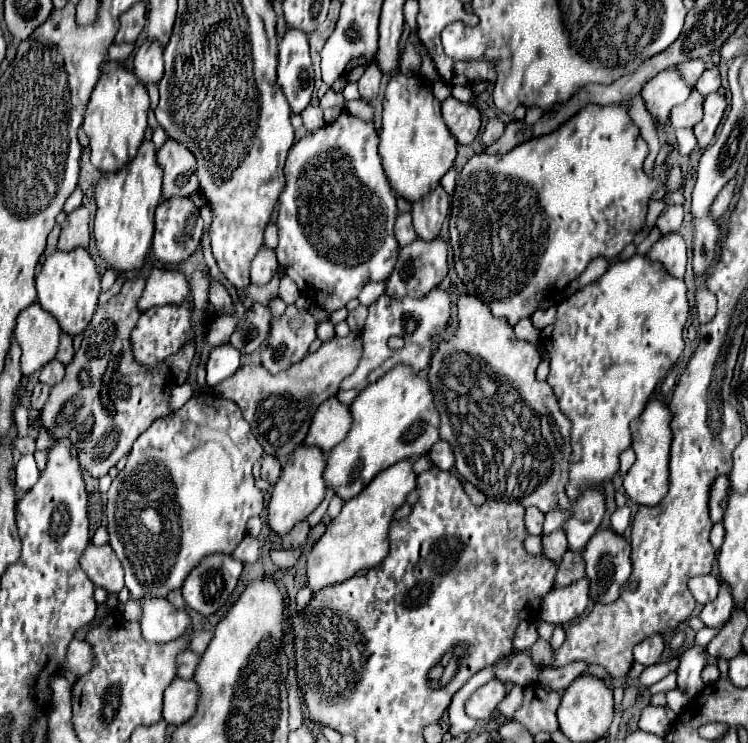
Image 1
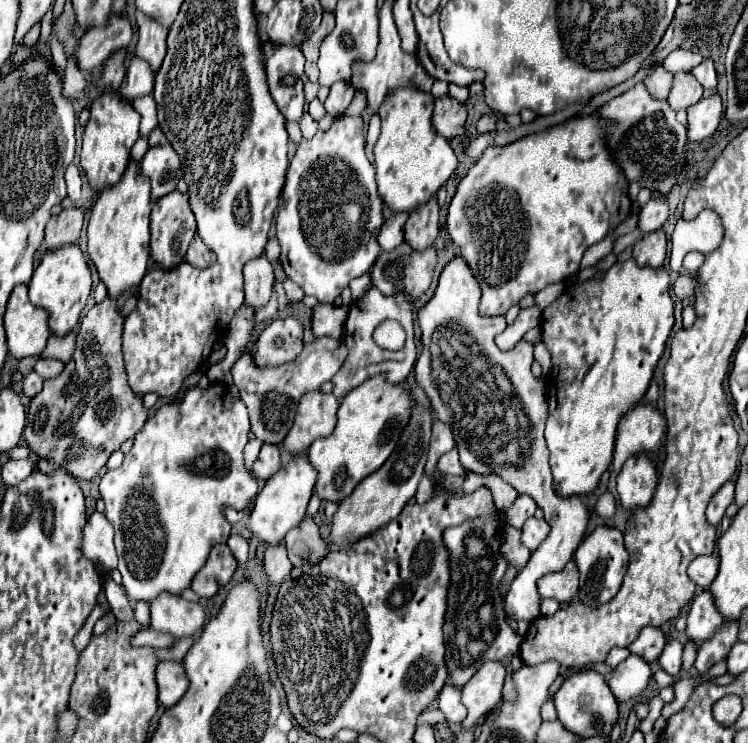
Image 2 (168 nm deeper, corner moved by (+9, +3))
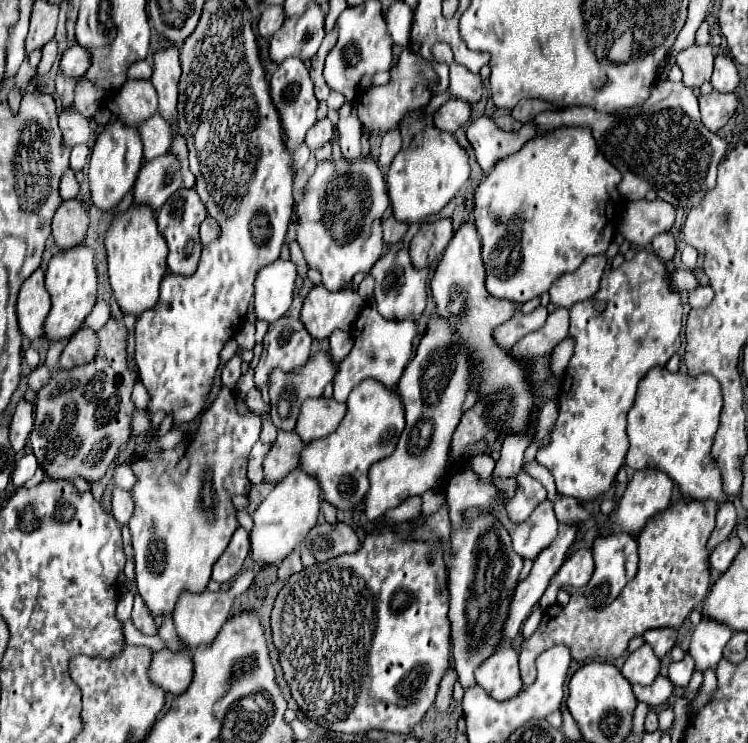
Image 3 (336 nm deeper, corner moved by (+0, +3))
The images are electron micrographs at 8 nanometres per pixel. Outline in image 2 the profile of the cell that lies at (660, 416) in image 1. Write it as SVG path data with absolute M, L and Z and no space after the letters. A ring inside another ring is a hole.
M634 455L618 473L618 497L622 509L646 507L658 485L658 465L650 455Z

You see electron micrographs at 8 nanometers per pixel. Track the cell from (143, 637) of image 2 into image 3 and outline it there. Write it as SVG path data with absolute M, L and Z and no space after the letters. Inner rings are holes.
M135 595L131 621L133 621L135 629L141 631L143 635L157 635L157 621L155 621L155 617L151 615L151 611L147 609L145 601L139 595Z

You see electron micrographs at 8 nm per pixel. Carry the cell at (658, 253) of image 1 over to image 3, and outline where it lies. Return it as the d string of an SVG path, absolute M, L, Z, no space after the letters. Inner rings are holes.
M669 231L657 235L657 237L653 239L653 243L651 243L651 251L653 251L661 261L671 261L671 259L675 257L675 251L677 251L673 235L671 235Z

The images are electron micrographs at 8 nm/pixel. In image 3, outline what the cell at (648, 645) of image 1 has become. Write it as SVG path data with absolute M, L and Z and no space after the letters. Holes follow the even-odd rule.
M651 629L651 631L643 633L643 639L647 645L651 645L653 653L659 659L663 659L675 647L677 631L675 629Z

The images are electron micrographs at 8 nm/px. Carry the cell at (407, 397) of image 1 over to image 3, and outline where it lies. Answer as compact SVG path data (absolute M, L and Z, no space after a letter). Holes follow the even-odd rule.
M365 379L349 395L349 399L347 399L347 415L341 421L341 425L337 427L337 431L327 435L327 437L323 437L323 439L313 441L311 445L307 445L301 451L301 467L305 469L305 473L313 475L319 481L325 501L329 501L337 509L351 511L353 507L357 507L361 503L361 499L365 497L365 493L369 489L369 479L367 479L369 467L373 463L389 457L389 453L393 453L403 429L405 429L405 409L403 409L401 397L395 391L391 391L385 385L381 385L381 381Z

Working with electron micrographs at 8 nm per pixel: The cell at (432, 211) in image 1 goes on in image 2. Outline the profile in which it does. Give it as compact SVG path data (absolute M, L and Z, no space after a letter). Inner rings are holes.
M432 197L428 203L412 211L406 221L406 243L412 245L412 249L416 251L428 249L436 241L440 231L438 217L440 217L440 207L436 203L436 197Z

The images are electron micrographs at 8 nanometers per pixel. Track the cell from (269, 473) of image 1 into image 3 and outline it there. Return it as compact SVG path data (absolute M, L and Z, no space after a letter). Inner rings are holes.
M279 433L273 449L265 457L265 479L281 481L291 469L299 465L299 453L303 451L303 441L297 433Z

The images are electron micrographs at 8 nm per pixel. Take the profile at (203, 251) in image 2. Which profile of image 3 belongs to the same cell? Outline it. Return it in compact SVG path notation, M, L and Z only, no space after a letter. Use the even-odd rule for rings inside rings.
M205 217L205 221L201 223L201 243L209 245L211 241L215 241L221 235L221 229L217 225L217 221L213 221L213 217Z

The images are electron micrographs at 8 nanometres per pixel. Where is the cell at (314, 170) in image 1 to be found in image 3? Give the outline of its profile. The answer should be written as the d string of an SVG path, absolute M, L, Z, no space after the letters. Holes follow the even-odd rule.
M371 155L317 163L315 173L303 189L301 201L295 203L295 241L299 243L307 265L321 273L327 291L343 289L357 273L367 275L377 257L383 255L381 219L387 207L389 197L385 179ZM337 225L343 227L343 237L337 237Z

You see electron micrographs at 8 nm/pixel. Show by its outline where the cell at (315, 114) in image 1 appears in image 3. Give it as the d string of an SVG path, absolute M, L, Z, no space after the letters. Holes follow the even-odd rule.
M325 117L325 119L317 121L317 123L309 129L309 133L307 133L307 137L305 137L305 143L309 145L309 149L315 151L317 147L329 143L331 137L333 137L333 123Z

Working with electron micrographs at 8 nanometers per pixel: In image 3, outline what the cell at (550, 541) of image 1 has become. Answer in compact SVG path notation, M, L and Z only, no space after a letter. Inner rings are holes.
M543 501L533 511L529 521L521 524L514 524L510 521L506 506L502 503L495 505L493 515L509 531L513 539L513 549L523 559L535 559L547 545L551 545L551 541L557 535L557 519L555 519L551 501Z

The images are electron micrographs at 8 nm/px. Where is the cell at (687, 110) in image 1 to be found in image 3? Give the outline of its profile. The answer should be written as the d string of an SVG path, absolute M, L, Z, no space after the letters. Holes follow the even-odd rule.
M691 45L677 57L677 65L683 71L683 85L689 89L701 87L703 83L711 81L713 71L713 49L707 47L695 47Z

